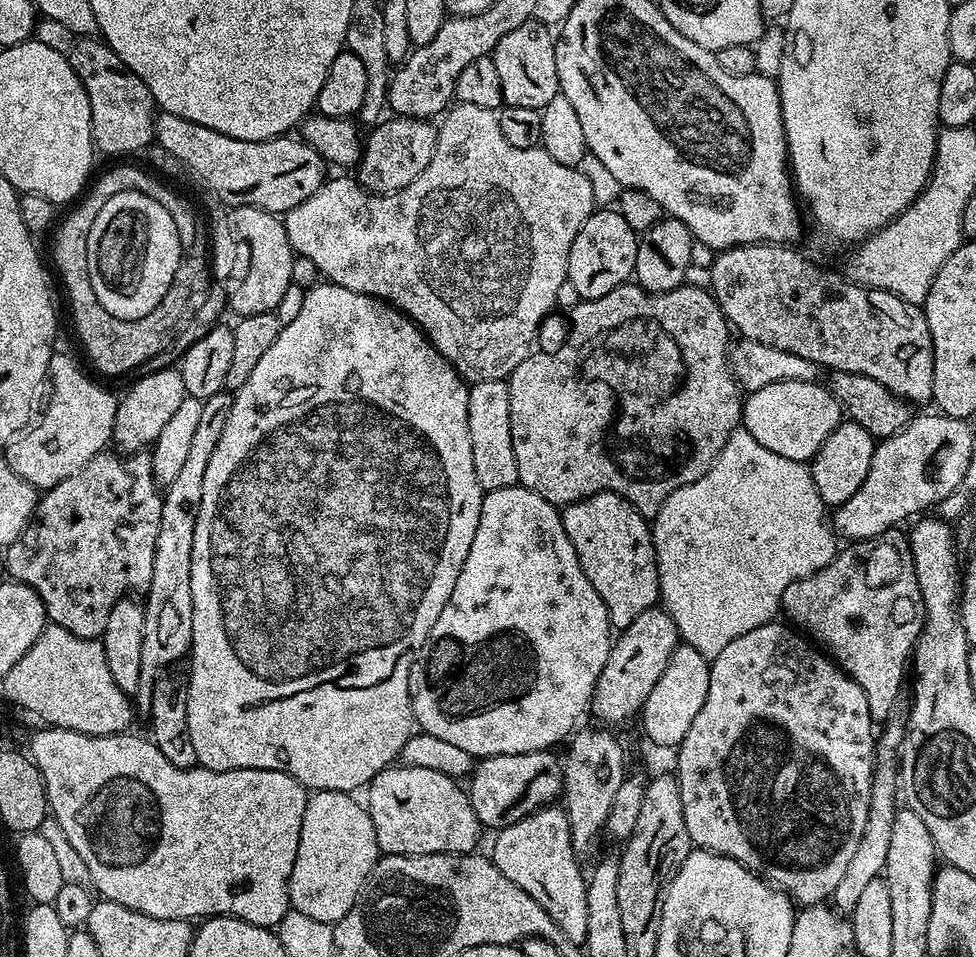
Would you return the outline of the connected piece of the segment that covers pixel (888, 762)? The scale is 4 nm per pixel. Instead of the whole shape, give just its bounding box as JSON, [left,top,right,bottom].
[830,723,905,914]

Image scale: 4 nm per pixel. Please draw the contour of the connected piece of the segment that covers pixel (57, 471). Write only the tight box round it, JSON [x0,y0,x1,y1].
[2,355,118,490]

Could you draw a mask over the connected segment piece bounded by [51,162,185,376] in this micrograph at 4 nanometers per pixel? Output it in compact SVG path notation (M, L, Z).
M120 162L117 168L108 168L100 177L97 175L91 181L90 187L94 194L90 194L90 200L81 195L78 202L73 203L67 209L64 217L59 217L52 236L52 260L56 263L56 272L68 291L68 308L72 311L72 324L76 327L76 336L84 347L86 355L92 359L92 364L100 372L108 376L120 376L123 372L136 372L143 369L145 364L140 360L120 360L120 324L116 324L116 318L105 310L102 302L98 302L96 295L90 289L90 270L88 269L88 235L90 226L94 226L94 218L98 218L98 210L110 202L110 194L122 194L123 192L144 192L150 198L162 202L166 210L170 212L184 212L183 199L175 196L164 184L155 180L157 177L151 171L143 172L132 164Z

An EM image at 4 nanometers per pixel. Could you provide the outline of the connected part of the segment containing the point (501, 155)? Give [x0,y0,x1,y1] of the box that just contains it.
[283,103,597,385]

